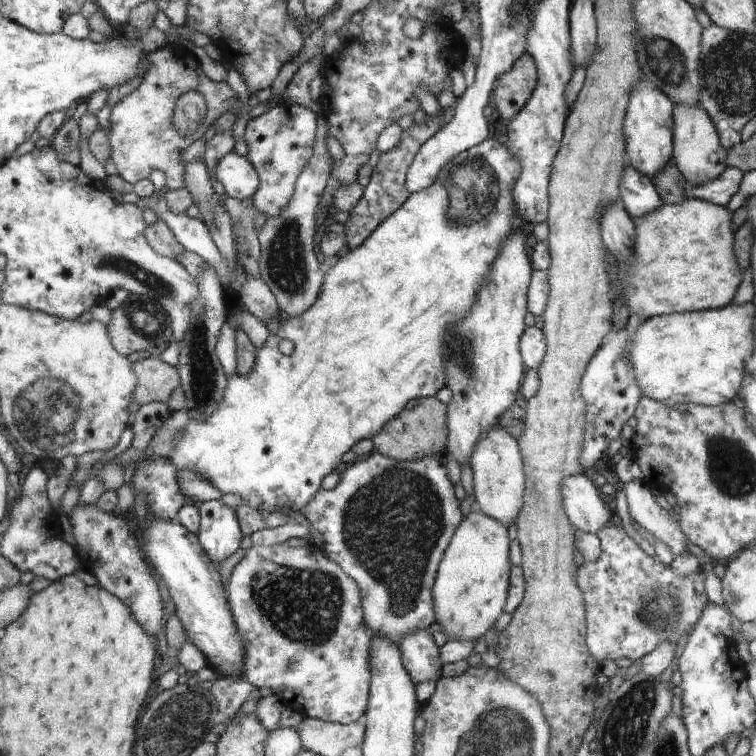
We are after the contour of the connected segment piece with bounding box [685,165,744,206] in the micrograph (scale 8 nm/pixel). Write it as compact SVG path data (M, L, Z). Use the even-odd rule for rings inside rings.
M728 165L724 173L716 181L694 187L687 182L685 189L691 198L702 199L726 206L742 182L744 173L736 167Z

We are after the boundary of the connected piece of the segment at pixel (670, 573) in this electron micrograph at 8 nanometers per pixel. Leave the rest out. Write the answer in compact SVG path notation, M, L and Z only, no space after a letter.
M616 520L614 524L610 524L599 530L596 534L601 542L601 557L595 561L584 561L579 568L579 580L580 588L584 588L584 594L588 594L586 598L586 621L587 621L587 634L586 641L588 650L593 657L599 658L600 660L618 660L618 658L630 658L634 662L646 656L649 652L652 652L662 641L672 641L676 646L678 645L679 638L685 634L686 630L690 626L696 625L699 618L702 617L703 610L709 602L706 598L706 592L704 592L704 576L702 576L701 570L695 577L681 577L678 576L669 565L664 565L656 555L648 556L646 552L642 550L640 545L636 543L631 537L628 537L626 532L620 523Z

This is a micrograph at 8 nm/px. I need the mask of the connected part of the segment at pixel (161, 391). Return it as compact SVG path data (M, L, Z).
M148 357L134 366L140 383L135 400L142 405L156 401L169 403L183 386L178 365L172 366L160 357Z

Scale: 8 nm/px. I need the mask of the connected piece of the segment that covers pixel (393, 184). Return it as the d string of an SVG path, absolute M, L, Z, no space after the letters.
M446 108L440 109L436 115L427 115L422 123L413 123L408 129L404 129L400 136L400 142L392 150L381 153L379 160L373 166L369 183L363 187L362 198L358 204L349 212L350 217L343 223L345 226L345 241L348 250L354 250L363 244L372 233L391 214L396 213L410 198L410 187L406 184L407 172L411 168L420 148L430 140L431 136L443 128L444 119L442 115Z

